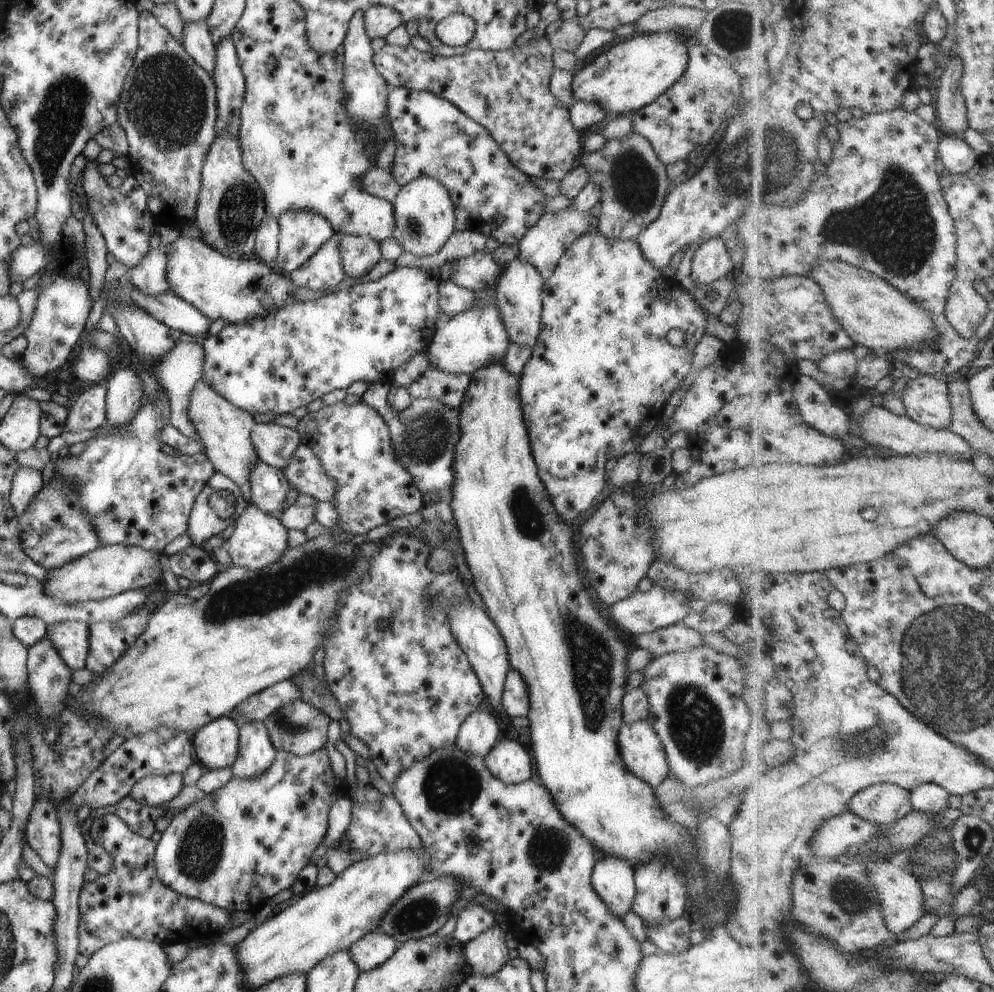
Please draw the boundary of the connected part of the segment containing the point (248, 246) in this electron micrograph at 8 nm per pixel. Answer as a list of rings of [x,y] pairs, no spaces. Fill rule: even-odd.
[[[217,137],[209,145],[200,172],[200,187],[197,193],[195,215],[192,223],[201,233],[200,239],[213,250],[231,259],[241,259],[254,250],[255,234],[261,219],[266,214],[264,196],[256,180],[242,165],[242,152],[239,148],[238,137]]]

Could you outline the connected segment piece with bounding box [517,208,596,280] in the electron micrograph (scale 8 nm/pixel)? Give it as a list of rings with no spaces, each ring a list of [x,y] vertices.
[[[571,208],[552,213],[543,212],[535,221],[535,224],[532,224],[531,228],[528,228],[527,232],[518,240],[517,257],[521,257],[523,260],[530,262],[542,276],[542,279],[545,280],[550,275],[550,272],[553,272],[563,251],[565,251],[575,239],[590,230],[590,220],[595,215],[595,211],[581,212]]]

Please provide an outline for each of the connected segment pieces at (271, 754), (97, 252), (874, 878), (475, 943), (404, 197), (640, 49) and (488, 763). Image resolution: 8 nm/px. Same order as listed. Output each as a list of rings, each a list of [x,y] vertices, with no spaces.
[[[249,721],[238,727],[238,753],[230,766],[232,776],[251,780],[273,764],[277,750],[271,744],[263,721]]]
[[[85,212],[85,218],[82,221],[82,230],[84,234],[84,248],[87,262],[87,270],[89,272],[88,283],[90,292],[90,301],[97,300],[100,288],[105,278],[105,270],[107,270],[107,262],[105,254],[107,254],[104,238],[101,236],[99,229],[93,224],[91,215]]]
[[[883,860],[869,862],[868,877],[872,887],[879,892],[879,900],[882,906],[882,913],[887,926],[893,934],[901,934],[913,928],[925,914],[924,892],[918,878],[904,869],[898,861]]]
[[[496,922],[463,945],[464,960],[472,974],[487,976],[507,962],[505,935]]]
[[[418,176],[400,186],[392,200],[394,227],[389,238],[393,238],[403,253],[418,257],[437,252],[454,231],[454,210],[447,189],[429,176]]]
[[[677,31],[652,32],[633,36],[611,46],[606,52],[595,56],[572,76],[570,87],[574,100],[597,103],[606,113],[634,112],[655,100],[669,88],[687,64],[687,49]]]
[[[504,738],[483,758],[487,770],[506,785],[523,782],[531,776],[531,760],[521,744]]]

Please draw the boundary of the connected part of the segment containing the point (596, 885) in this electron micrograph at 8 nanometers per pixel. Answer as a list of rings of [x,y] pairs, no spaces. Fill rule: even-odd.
[[[605,856],[592,866],[591,888],[608,911],[620,919],[630,910],[635,894],[633,875],[632,864],[619,857]]]

